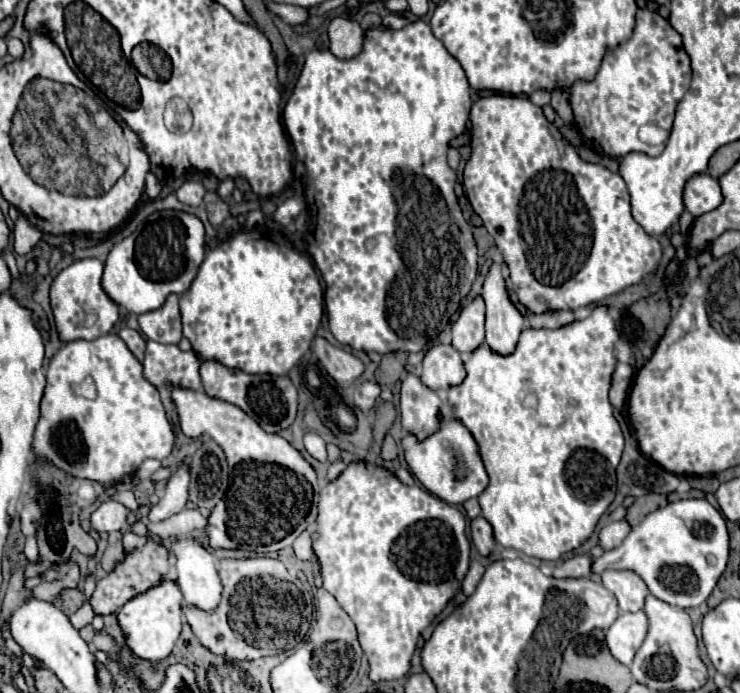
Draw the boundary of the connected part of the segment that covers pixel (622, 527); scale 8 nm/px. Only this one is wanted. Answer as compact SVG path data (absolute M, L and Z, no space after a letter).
M626 520L610 522L600 532L600 546L604 546L606 550L612 550L612 548L620 546L620 542L628 536L628 532L630 532L630 524Z

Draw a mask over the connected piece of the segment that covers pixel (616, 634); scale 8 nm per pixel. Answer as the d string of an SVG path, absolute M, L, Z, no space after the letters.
M634 612L634 614L620 614L618 620L606 630L606 644L612 652L612 656L630 666L636 650L642 646L648 630L648 618L646 614Z

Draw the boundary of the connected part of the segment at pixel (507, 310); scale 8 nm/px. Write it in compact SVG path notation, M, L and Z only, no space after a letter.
M502 262L492 264L482 298L486 302L486 346L502 356L514 352L518 336L524 328L524 318L510 302L506 292L506 278L502 270Z

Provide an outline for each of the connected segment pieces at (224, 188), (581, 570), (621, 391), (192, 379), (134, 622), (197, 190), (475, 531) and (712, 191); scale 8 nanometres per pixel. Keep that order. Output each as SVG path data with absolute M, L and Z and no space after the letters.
M226 178L219 183L217 194L226 202L230 201L232 192L235 189L235 182L232 178Z
M576 554L554 568L556 578L588 578L592 574L594 558L590 554Z
M616 362L616 368L614 368L614 374L612 374L612 382L610 382L610 402L612 402L612 406L616 410L624 410L626 394L628 394L628 388L632 384L632 378L634 378L632 366Z
M148 342L144 358L144 376L156 388L176 386L200 390L200 358L194 350L182 352L174 344Z
M164 578L160 584L148 588L146 592L130 598L122 610L118 612L118 622L126 632L126 644L138 658L146 658L150 662L160 662L166 658L182 630L182 592L178 584L170 578Z
M184 182L176 190L176 198L188 206L200 206L204 198L204 186L200 182Z
M478 516L478 518L472 520L470 530L472 530L472 532L470 532L472 542L474 542L474 546L478 548L478 552L480 552L482 556L488 556L490 550L492 550L492 546L494 546L494 536L492 536L492 526L490 526L490 522L488 522L486 518Z
M708 172L692 176L684 186L684 208L692 216L700 216L718 208L722 202L720 184Z

